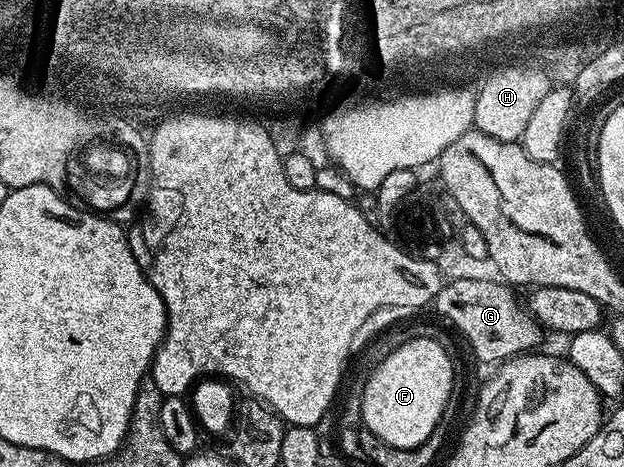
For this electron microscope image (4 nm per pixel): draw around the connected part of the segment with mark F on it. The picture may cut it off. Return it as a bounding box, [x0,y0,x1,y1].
[361,337,453,448]

